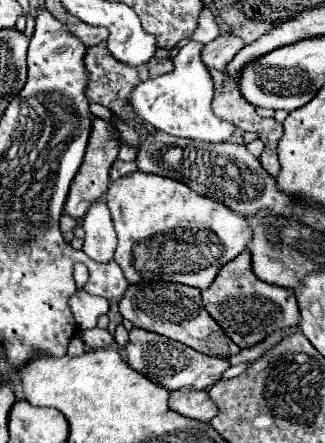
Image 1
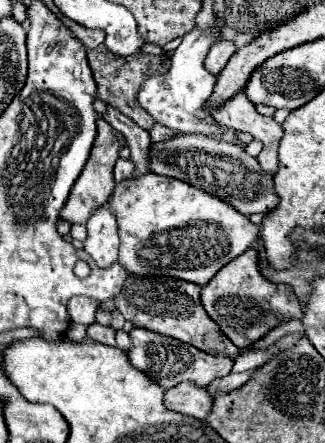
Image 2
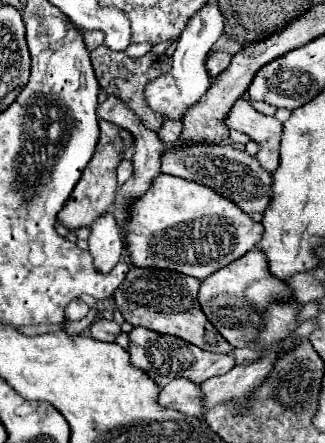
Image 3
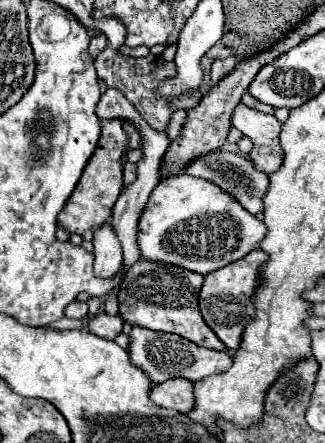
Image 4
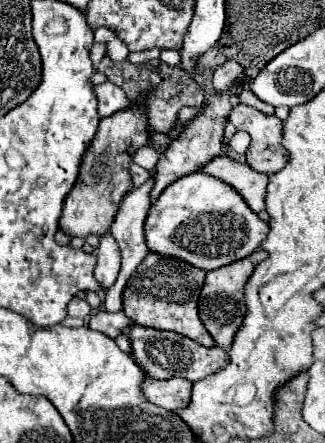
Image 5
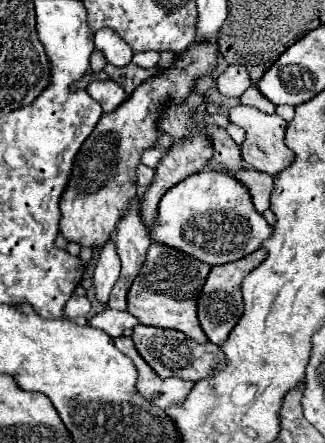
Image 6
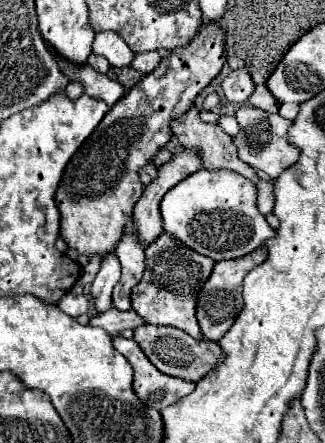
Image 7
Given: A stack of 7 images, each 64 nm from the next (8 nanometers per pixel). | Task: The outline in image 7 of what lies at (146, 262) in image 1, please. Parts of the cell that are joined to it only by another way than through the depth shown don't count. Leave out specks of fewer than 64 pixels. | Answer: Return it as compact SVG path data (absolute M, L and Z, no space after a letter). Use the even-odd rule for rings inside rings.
M202 168L166 192L160 204L164 232L176 236L192 250L212 258L214 262L242 258L276 234L276 230L270 228L266 218L258 212L256 196L258 190L248 178L232 170Z

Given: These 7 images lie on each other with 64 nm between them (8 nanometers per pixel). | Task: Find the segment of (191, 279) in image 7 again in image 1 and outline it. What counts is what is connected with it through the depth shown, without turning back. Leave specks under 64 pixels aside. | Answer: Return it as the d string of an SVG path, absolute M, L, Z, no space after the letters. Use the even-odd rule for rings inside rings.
M130 284L118 304L122 318L130 320L134 326L142 328L142 330L152 330L156 334L164 334L166 338L178 340L188 344L190 348L210 354L210 356L234 356L240 352L240 348L236 344L232 344L232 340L224 334L224 330L216 324L216 320L212 320L206 312L206 308L202 306L202 298L200 298L200 290L192 288L192 286L184 286L184 284L164 284L156 290L144 290L142 284Z

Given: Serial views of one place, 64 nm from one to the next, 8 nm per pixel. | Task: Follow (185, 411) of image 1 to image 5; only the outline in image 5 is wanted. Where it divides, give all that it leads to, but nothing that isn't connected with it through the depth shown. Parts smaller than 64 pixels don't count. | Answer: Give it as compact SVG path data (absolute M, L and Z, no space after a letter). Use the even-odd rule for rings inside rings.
M176 376L176 378L168 378L168 380L142 382L140 388L152 404L166 408L166 410L178 410L178 408L188 406L192 382Z

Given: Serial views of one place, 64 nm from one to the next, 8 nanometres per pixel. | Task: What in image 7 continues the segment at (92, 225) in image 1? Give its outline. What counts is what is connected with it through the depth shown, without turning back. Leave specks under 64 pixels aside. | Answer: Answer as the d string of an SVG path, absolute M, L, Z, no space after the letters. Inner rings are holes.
M114 254L106 256L102 260L100 272L96 274L96 278L92 282L92 288L90 288L94 308L98 312L106 312L106 310L112 308L112 290L114 290L114 284L118 280L120 280L120 262Z

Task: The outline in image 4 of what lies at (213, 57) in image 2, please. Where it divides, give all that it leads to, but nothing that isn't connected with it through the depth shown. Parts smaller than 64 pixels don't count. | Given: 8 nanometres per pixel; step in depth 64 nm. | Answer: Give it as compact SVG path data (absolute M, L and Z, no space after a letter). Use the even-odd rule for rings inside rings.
M228 56L228 58L224 58L224 60L214 60L214 64L212 64L212 84L218 84L224 76L228 76L234 68L236 68L236 64L238 64L238 60L236 60L236 56Z

